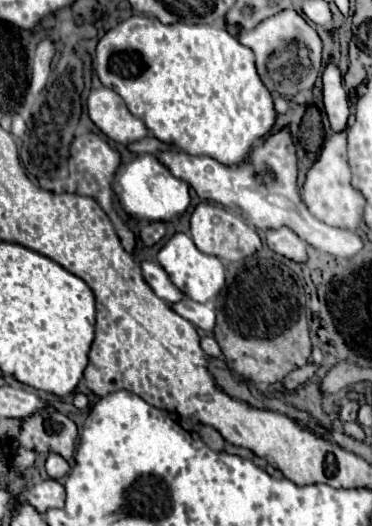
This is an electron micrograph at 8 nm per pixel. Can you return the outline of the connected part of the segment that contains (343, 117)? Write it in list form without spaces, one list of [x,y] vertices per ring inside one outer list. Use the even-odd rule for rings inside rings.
[[[328,63],[322,79],[324,79],[324,109],[330,119],[332,131],[340,133],[348,127],[350,107],[348,107],[346,91],[342,87],[342,75],[340,75],[336,63]]]

